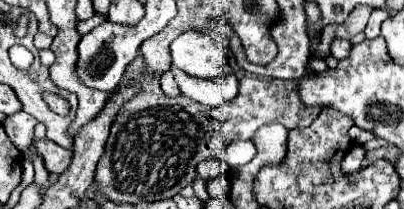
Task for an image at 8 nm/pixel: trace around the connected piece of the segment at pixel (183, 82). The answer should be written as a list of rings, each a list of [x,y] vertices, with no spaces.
[[[171,64],[171,72],[175,76],[175,82],[177,82],[181,94],[185,94],[191,100],[201,102],[205,106],[221,106],[223,102],[235,98],[237,90],[239,90],[239,80],[235,74],[219,76],[217,80],[201,80],[201,78],[181,72],[173,64]]]

